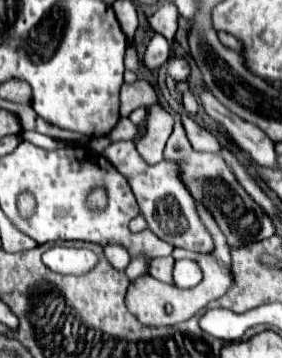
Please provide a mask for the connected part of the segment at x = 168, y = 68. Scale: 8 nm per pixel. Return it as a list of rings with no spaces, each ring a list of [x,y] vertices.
[[[170,57],[165,64],[165,72],[167,76],[171,76],[173,80],[181,82],[181,80],[187,80],[189,74],[191,74],[191,68],[189,68],[189,62],[182,57]]]

